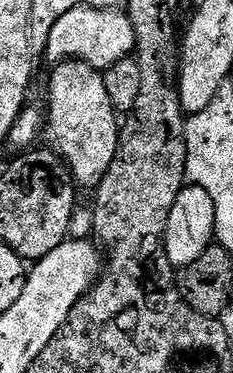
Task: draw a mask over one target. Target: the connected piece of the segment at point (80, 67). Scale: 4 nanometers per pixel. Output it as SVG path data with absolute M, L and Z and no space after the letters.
M76 60L56 63L52 69L53 71L49 74L49 114L47 110L47 134L49 130L49 138L53 141L53 143L51 143L52 149L55 151L57 157L65 163L65 167L68 168L70 176L78 187L89 186L89 188L95 188L101 183L103 176L107 176L107 168L111 168L111 160L115 160L117 136L119 133L119 115L116 108L111 104L111 99L107 96L107 84L105 83L104 73L95 69L91 64Z

